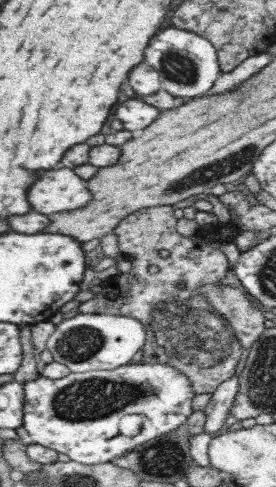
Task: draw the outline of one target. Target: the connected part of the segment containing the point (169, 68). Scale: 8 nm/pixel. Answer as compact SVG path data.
M175 28L158 30L144 51L144 62L157 70L161 89L173 97L202 97L222 75L214 45L202 35Z

